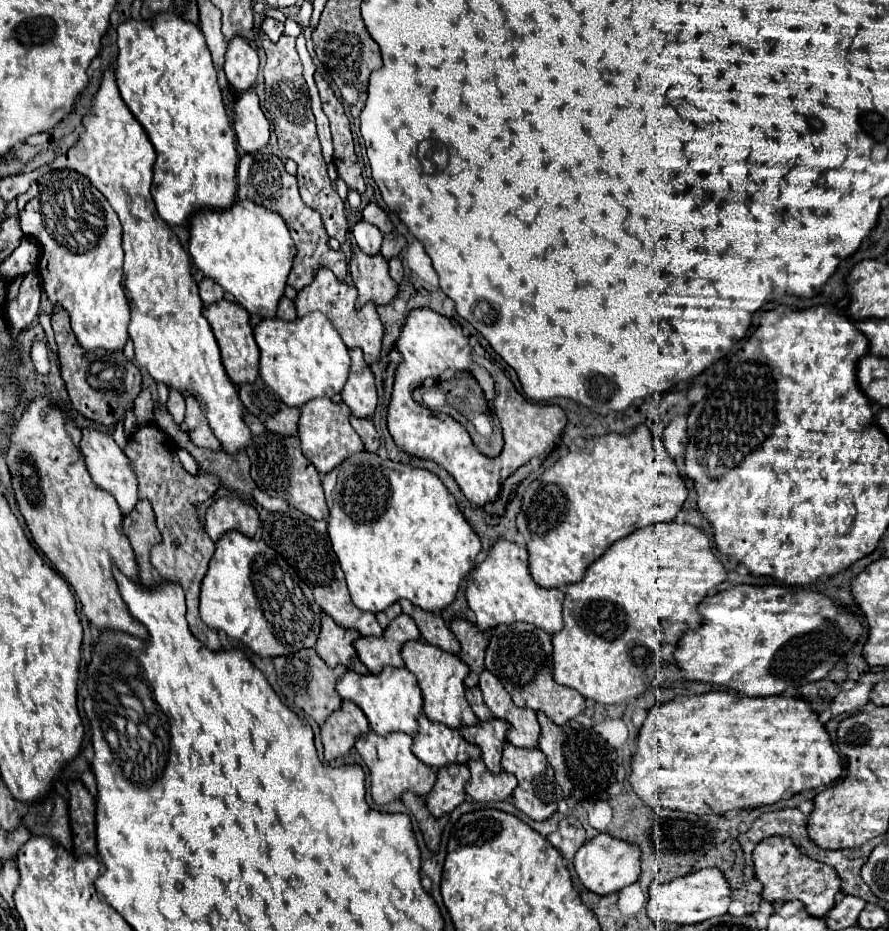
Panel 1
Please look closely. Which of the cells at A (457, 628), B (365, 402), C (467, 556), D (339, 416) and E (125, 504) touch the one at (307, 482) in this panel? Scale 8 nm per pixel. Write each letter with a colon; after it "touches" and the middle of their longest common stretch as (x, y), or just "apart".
A: apart
B: apart
C: touches (324, 497)
D: touches (305, 456)
E: apart

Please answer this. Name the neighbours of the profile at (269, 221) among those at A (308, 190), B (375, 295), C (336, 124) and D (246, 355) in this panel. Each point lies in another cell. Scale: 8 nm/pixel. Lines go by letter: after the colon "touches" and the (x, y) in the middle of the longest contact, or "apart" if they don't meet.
A: apart
B: apart
C: apart
D: touches (242, 307)

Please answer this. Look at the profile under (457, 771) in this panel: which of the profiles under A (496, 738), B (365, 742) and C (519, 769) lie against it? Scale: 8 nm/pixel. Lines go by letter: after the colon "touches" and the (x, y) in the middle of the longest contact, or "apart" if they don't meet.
A: apart
B: touches (433, 783)
C: apart

